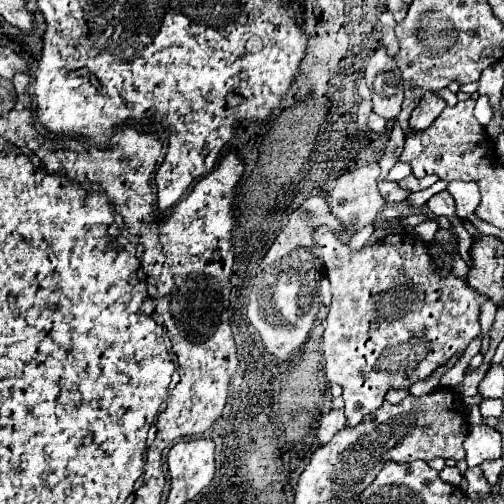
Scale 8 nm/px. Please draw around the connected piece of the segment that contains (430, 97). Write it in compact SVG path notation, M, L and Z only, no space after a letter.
M427 92L421 98L421 102L417 104L417 108L413 110L413 116L409 120L411 128L413 130L429 128L431 122L445 110L445 106L447 106L447 102L441 96L437 96L437 92Z

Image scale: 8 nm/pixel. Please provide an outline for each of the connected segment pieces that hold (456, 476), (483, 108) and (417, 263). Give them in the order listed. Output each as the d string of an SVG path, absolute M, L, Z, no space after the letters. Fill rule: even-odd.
M446 466L439 475L443 481L451 485L459 485L463 477L457 467L449 466Z
M479 96L477 98L477 104L475 104L475 118L481 126L487 126L491 122L491 116L493 116L493 110L489 106L489 100L485 96Z
M371 160L371 164L359 164L359 168L351 168L351 172L343 172L339 180L335 180L335 188L331 188L331 196L321 196L319 200L327 200L331 204L331 212L339 216L339 224L343 224L337 232L327 232L317 240L327 278L333 288L333 302L329 314L323 322L323 354L325 354L325 376L329 382L337 382L343 388L347 426L359 424L367 414L375 412L383 404L383 396L395 388L409 388L417 380L427 378L437 366L447 362L453 354L463 354L467 344L479 334L479 312L481 304L487 302L485 294L479 294L475 288L467 284L467 280L449 272L441 276L437 272L437 264L429 254L429 244L425 244L413 232L389 234L373 246L363 246L351 252L349 240L355 232L365 226L373 226L387 200L377 190L379 178L379 160ZM377 322L377 328L369 328Z

